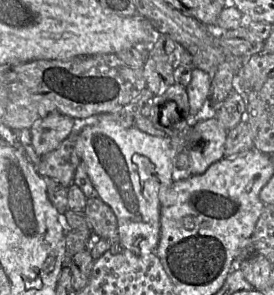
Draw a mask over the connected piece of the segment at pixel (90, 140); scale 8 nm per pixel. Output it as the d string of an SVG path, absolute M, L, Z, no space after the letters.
M224 62L221 64L217 70L214 76L212 77L212 83L211 83L211 89L209 92L208 99L204 102L203 107L199 110L199 112L196 115L191 115L191 117L188 120L188 127L184 130L182 130L180 133L174 135L174 136L166 136L166 137L155 137L148 135L136 127L132 126L123 126L121 123L119 123L112 114L105 114L98 116L90 121L88 121L88 124L80 131L78 135L78 139L76 142L76 151L81 158L81 163L84 163L86 166L86 172L94 186L96 195L105 202L114 212L116 218L117 218L117 224L118 224L118 242L121 245L122 248L126 248L135 254L139 256L145 256L146 254L155 253L157 256L157 246L160 240L160 193L162 190L168 188L173 184L173 169L175 165L175 160L177 156L184 150L186 150L186 145L188 141L188 136L193 128L193 126L198 123L199 121L206 120L212 117L217 116L217 110L219 105L229 96L229 94L235 89L240 90L238 87L234 87L234 77L235 77L236 71L235 71L235 65L233 63Z

